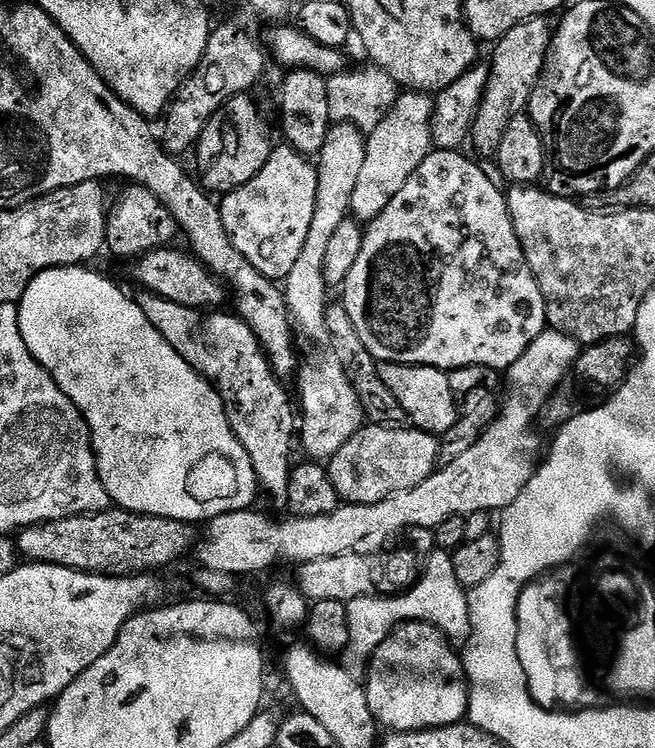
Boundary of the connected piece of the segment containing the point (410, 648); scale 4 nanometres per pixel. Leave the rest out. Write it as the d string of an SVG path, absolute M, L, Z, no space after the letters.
M413 620L408 624L399 624L386 638L386 642L378 646L378 650L368 661L364 693L370 706L370 714L384 730L417 732L423 728L445 728L461 723L468 714L468 686L457 649L434 626L419 624Z

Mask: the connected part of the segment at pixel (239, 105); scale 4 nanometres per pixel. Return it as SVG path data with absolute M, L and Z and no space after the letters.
M251 95L236 96L226 101L220 109L206 122L196 143L194 157L200 167L198 180L209 193L227 194L235 188L246 186L262 166L270 158L274 147L272 141L272 128L264 117L264 112L252 101Z

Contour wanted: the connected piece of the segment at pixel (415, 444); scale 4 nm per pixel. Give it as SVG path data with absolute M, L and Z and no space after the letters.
M368 424L327 461L328 477L344 504L377 504L426 482L440 464L440 446L437 437L420 428Z

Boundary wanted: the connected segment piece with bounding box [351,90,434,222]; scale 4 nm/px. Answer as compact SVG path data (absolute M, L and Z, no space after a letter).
M411 90L405 91L398 96L392 109L382 118L382 122L379 122L377 128L367 133L366 159L362 165L358 183L354 185L354 198L352 199L351 215L355 219L361 222L371 222L374 218L378 218L378 214L382 214L382 210L386 210L386 206L390 206L390 198L394 198L394 194L398 194L398 190L402 190L402 186L406 186L406 182L410 182L410 174L414 174L414 170L418 170L418 166L422 166L422 162L427 158L429 152L433 151L433 107L434 100L431 95Z

